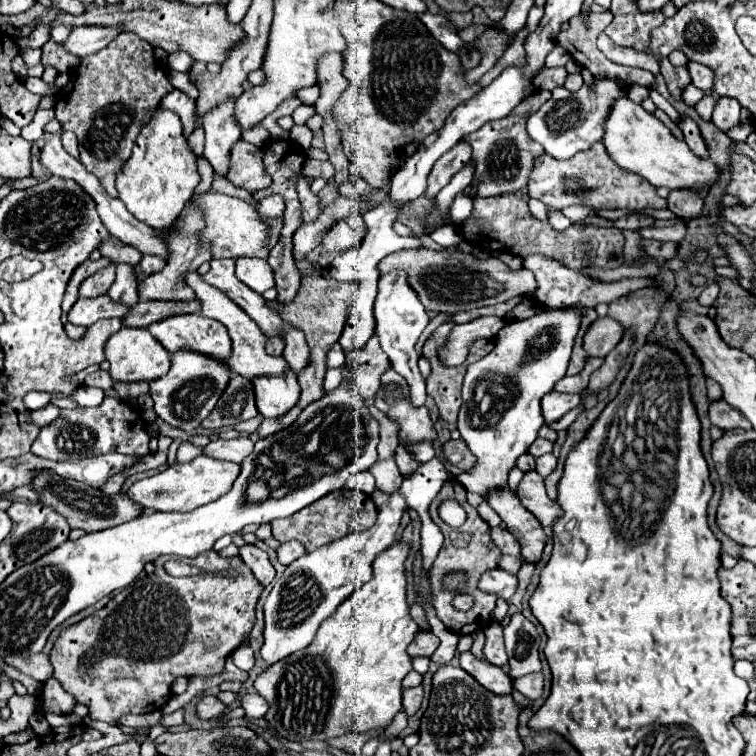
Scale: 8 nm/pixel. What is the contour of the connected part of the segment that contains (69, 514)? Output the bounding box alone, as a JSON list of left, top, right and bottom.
[31,470,141,532]

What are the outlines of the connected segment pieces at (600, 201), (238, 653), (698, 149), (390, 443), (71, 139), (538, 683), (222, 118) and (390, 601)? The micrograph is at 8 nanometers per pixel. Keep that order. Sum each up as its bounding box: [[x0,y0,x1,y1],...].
[[529,142,667,212],[233,644,255,670],[677,114,709,160],[369,408,399,460],[61,132,79,158],[515,674,543,700],[203,98,241,176],[255,542,419,742]]

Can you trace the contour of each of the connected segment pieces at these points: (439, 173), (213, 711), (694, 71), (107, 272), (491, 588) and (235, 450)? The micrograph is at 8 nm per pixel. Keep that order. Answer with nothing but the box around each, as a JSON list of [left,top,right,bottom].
[[425,140,471,200],[197,696,225,718],[687,62,713,92],[79,266,115,298],[479,568,517,600],[203,436,253,462]]

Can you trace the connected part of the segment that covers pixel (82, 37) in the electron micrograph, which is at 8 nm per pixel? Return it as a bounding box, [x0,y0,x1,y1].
[63,28,119,58]

